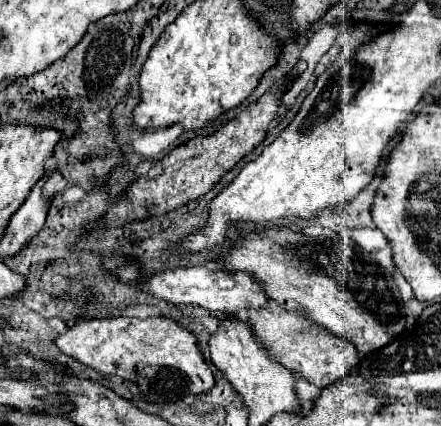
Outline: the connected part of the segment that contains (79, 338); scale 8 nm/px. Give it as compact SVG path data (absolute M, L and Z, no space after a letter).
M168 317L84 319L66 327L54 343L64 355L70 355L96 371L134 381L142 395L158 405L178 401L184 393L198 395L210 391L214 385L214 375L204 363L194 333Z

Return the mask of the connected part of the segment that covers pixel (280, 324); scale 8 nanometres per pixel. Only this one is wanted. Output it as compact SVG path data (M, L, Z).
M268 307L248 309L248 321L252 323L256 337L264 341L264 347L268 347L280 365L314 383L318 389L338 383L342 377L356 373L360 367L360 357L352 343L338 341L328 329L310 321L310 317L306 317L300 309L284 309L280 313L270 311Z

